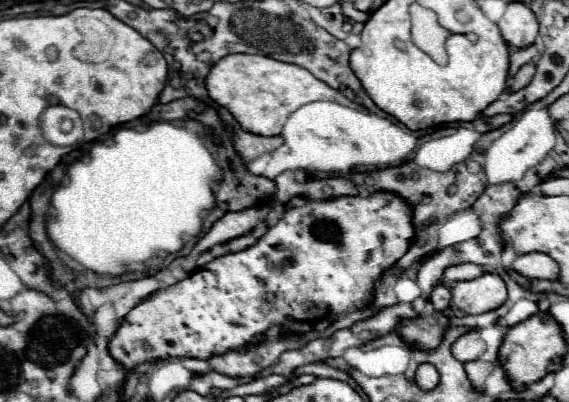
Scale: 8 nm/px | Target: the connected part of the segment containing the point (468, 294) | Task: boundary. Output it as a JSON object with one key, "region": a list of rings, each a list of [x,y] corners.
{"region":[[[483,273],[483,277],[453,283],[451,295],[459,311],[465,315],[479,315],[501,307],[507,299],[507,287],[499,275]]]}

